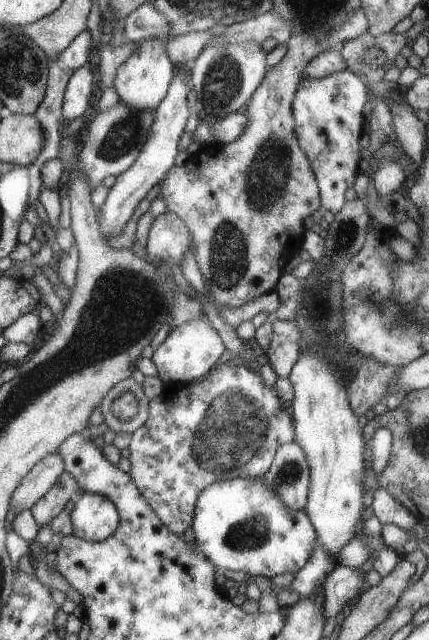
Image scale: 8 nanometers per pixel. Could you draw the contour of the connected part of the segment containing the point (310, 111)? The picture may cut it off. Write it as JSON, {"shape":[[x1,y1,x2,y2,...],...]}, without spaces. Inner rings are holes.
{"shape":[[345,68,324,78,301,79,293,100,297,138,308,154,321,191,321,205,337,213,345,207,344,194,354,186,360,162,360,138,364,130,366,86,358,74]]}

